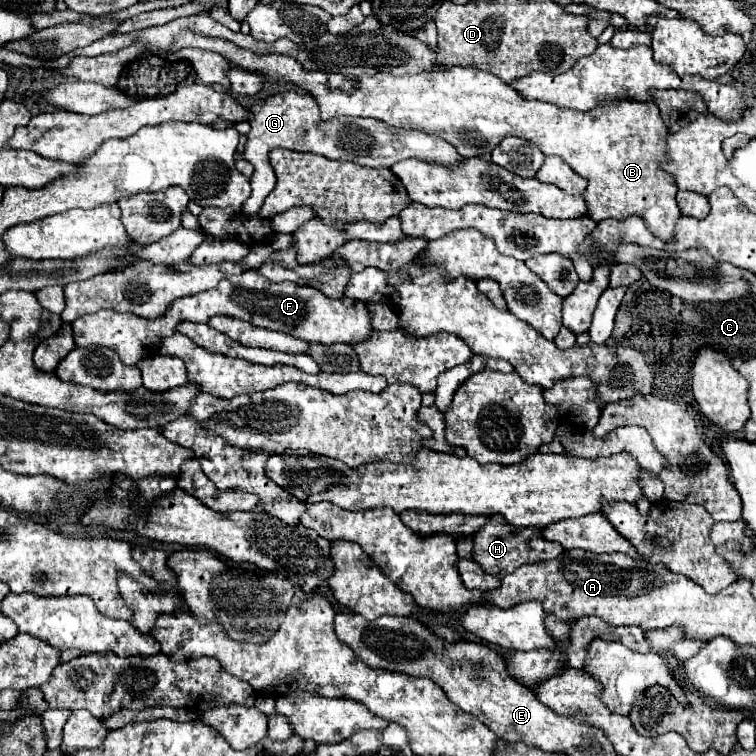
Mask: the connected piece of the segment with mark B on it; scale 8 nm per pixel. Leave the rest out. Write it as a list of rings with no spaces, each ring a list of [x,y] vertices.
[[[181,30],[173,46],[163,54],[173,54],[181,48],[195,46],[221,54],[241,70],[265,74],[277,82],[289,82],[303,88],[319,104],[319,116],[329,120],[333,116],[361,116],[381,120],[393,128],[421,130],[435,134],[453,144],[463,158],[489,156],[491,150],[505,136],[517,136],[533,142],[545,156],[563,158],[579,176],[589,184],[583,194],[587,202],[587,216],[595,222],[605,218],[625,220],[632,215],[641,216],[647,228],[661,240],[671,242],[675,222],[681,216],[675,194],[677,184],[671,174],[661,168],[659,160],[667,158],[667,126],[659,116],[659,108],[653,102],[619,102],[605,98],[589,112],[557,110],[547,102],[525,100],[509,84],[497,76],[471,70],[451,68],[447,72],[429,72],[417,76],[391,76],[389,72],[377,72],[373,76],[353,76],[353,90],[331,90],[325,72],[309,72],[295,58],[281,54],[253,54],[227,40],[203,36],[195,30]]]

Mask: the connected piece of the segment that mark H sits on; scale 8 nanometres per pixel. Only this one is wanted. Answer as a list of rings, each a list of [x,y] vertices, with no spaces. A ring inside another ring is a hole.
[[[493,514],[489,516],[487,524],[483,528],[479,528],[475,534],[475,562],[489,574],[495,574],[497,578],[503,578],[507,574],[511,574],[513,570],[517,570],[517,566],[523,564],[535,564],[535,562],[543,562],[543,560],[553,560],[563,552],[563,546],[557,542],[549,542],[541,536],[541,528],[529,526],[529,528],[521,528],[521,526],[513,526],[509,522],[505,522],[505,518],[501,518],[501,514]]]

